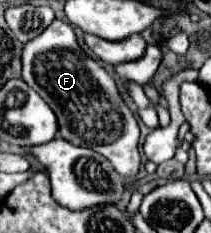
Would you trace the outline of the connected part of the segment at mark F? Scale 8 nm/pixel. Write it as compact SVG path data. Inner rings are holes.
M55 19L51 27L25 45L23 81L49 103L57 115L59 135L63 139L101 153L123 177L135 177L139 173L139 125L123 103L113 77L77 45L69 23Z

